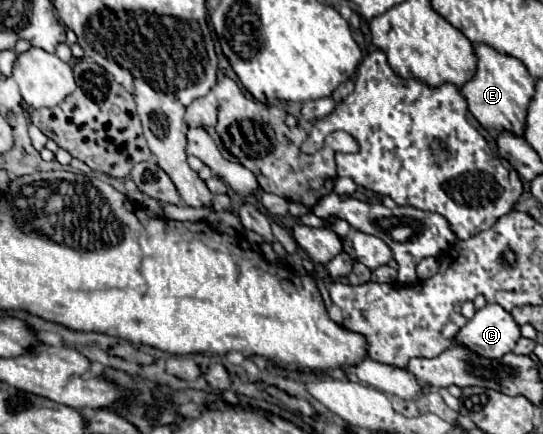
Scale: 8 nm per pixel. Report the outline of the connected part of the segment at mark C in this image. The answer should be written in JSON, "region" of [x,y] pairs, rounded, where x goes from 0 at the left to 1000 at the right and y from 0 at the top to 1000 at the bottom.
{"region":[[[891,703],[840,767],[836,790],[855,795],[884,823],[921,827],[939,813],[958,776],[958,753],[921,703]]]}

